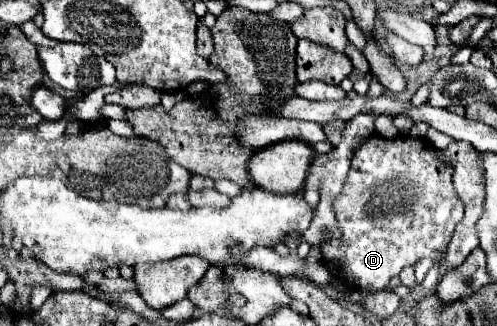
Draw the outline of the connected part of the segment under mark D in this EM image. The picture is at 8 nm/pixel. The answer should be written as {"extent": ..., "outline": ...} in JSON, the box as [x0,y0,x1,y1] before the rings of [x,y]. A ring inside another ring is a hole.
{"extent":[325,134,463,290],"outline":[[[371,134],[353,152],[349,174],[345,178],[341,196],[335,202],[343,244],[339,248],[331,248],[329,256],[325,256],[325,266],[331,270],[333,278],[349,284],[355,290],[385,290],[393,276],[397,276],[403,268],[413,266],[417,260],[443,260],[453,230],[463,218],[463,202],[453,188],[451,176],[451,164],[443,162],[441,152],[425,138],[411,138],[409,134],[403,134],[387,140],[379,134]]]}

